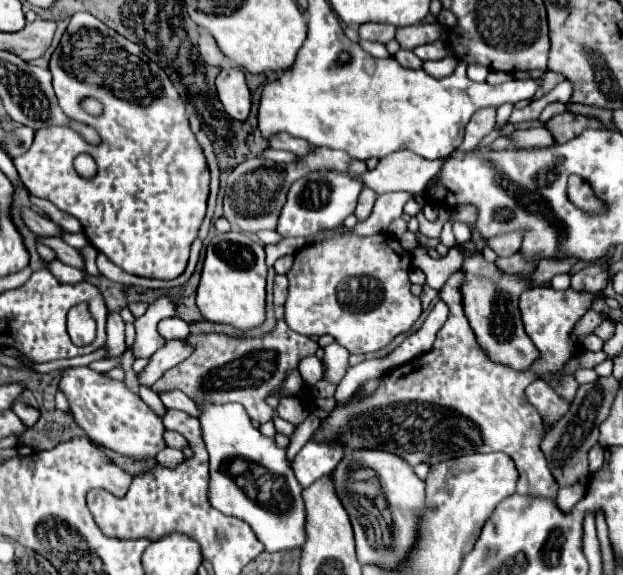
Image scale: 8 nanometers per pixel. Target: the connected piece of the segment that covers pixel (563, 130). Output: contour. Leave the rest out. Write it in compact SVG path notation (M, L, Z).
M564 113L562 117L554 117L548 121L548 129L552 131L556 143L564 143L564 141L570 141L572 137L580 135L584 129L588 127L602 127L596 119L590 119L590 117L582 117L582 115L574 115L574 113Z

